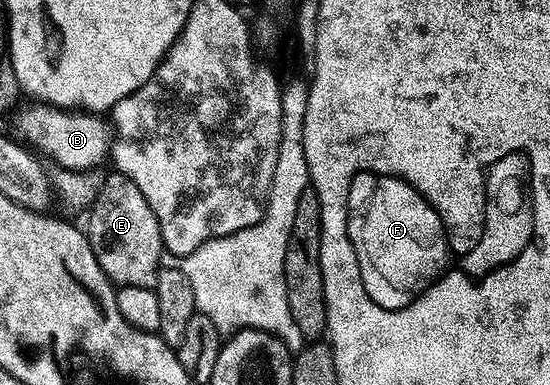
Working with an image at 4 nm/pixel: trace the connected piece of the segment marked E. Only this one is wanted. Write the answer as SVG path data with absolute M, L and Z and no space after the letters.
M116 171L107 172L96 186L97 198L89 209L87 236L90 247L95 251L99 267L108 275L114 286L157 288L157 270L162 268L161 232L159 219L151 211L151 203L143 199L143 191L127 179L127 175Z

